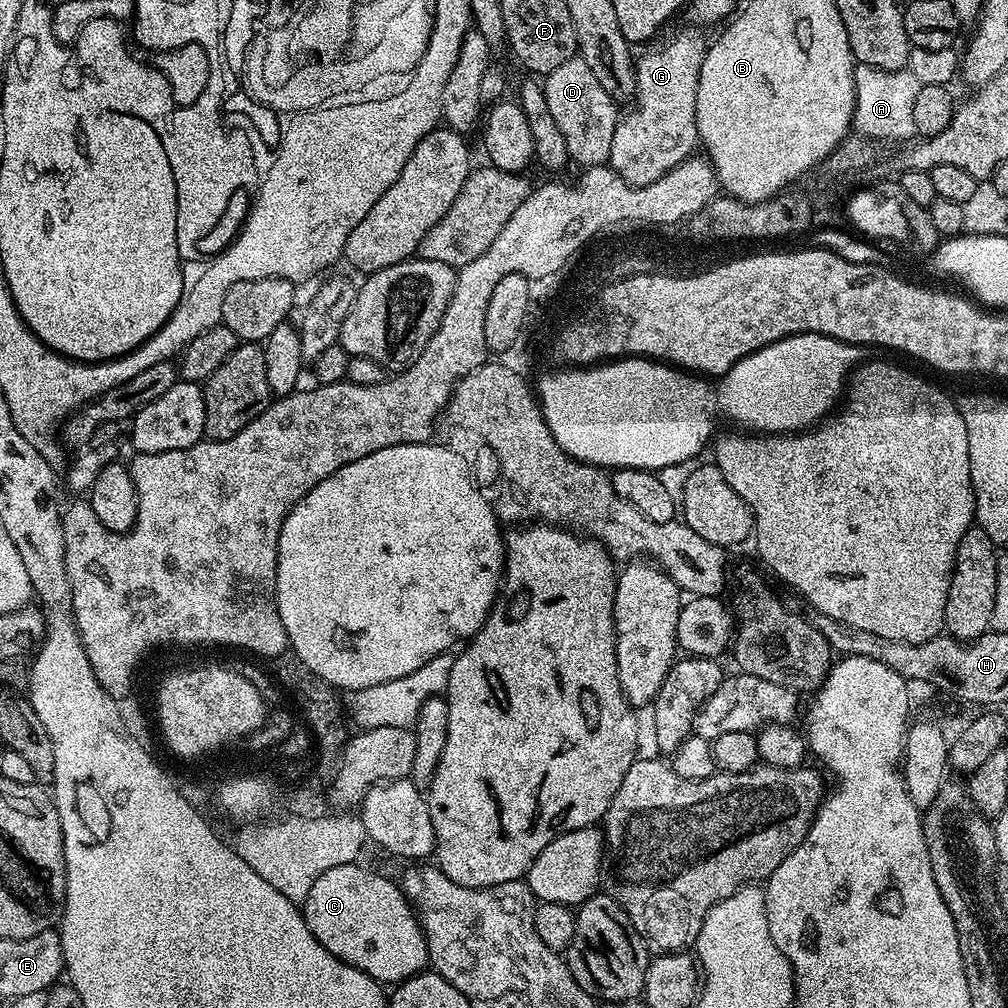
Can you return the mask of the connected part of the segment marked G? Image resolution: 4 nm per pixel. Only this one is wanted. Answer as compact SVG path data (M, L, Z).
M676 32L669 40L655 44L644 50L649 52L641 56L639 53L636 60L633 108L617 119L608 155L608 164L613 170L636 188L662 178L662 174L689 159L695 153L692 151L698 148L696 91L706 40L696 32Z

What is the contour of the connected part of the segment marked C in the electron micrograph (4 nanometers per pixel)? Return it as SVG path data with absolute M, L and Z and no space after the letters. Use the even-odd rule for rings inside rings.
M357 862L346 866L334 866L334 870L326 870L326 874L322 874L322 878L318 878L318 882L314 882L314 886L310 886L310 894L306 894L306 898L302 902L304 921L306 926L310 926L310 934L314 934L314 938L318 938L318 942L322 942L322 946L326 946L326 950L330 950L330 954L334 954L334 958L362 970L368 976L379 980L381 985L395 986L401 980L408 980L411 976L416 976L429 967L428 943L424 937L424 929L420 926L420 917L416 909L412 907L411 900L404 895L403 887L397 881L395 884L390 877L379 876L378 873L371 872L370 869L363 868L362 865L363 863Z

